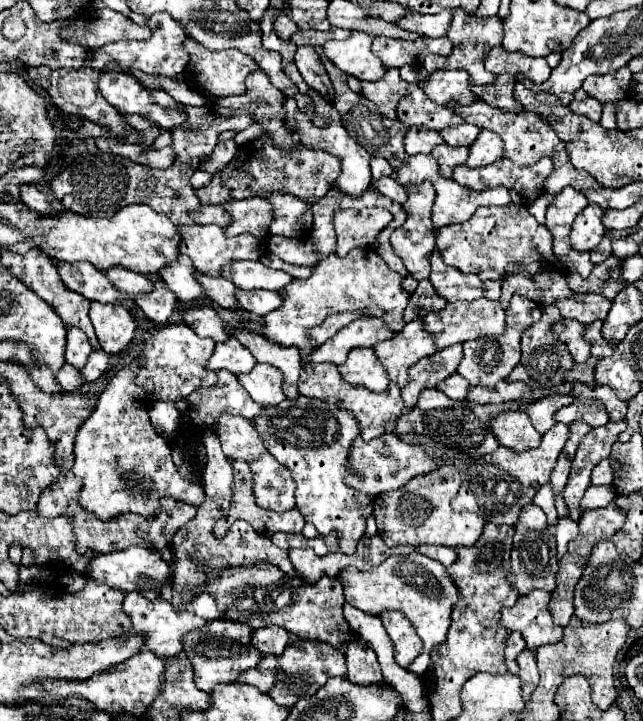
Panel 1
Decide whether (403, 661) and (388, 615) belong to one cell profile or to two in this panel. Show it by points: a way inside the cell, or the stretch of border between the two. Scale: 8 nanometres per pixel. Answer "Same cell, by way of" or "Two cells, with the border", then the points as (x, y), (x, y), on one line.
Same cell, by way of (410, 637), (395, 620)

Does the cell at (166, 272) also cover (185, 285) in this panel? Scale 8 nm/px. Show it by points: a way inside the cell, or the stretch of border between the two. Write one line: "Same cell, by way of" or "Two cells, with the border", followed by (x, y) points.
Same cell, by way of (174, 280)

